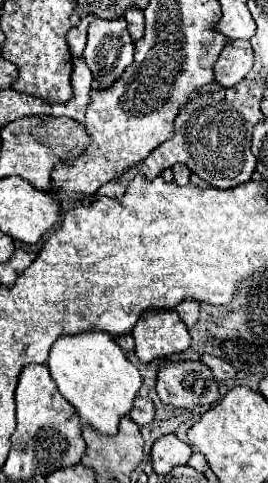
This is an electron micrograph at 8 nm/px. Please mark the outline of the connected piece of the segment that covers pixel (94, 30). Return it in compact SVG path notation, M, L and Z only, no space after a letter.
M95 18L87 32L89 40L83 58L93 72L93 86L107 90L133 62L133 40L127 34L127 22L123 18L115 22Z

